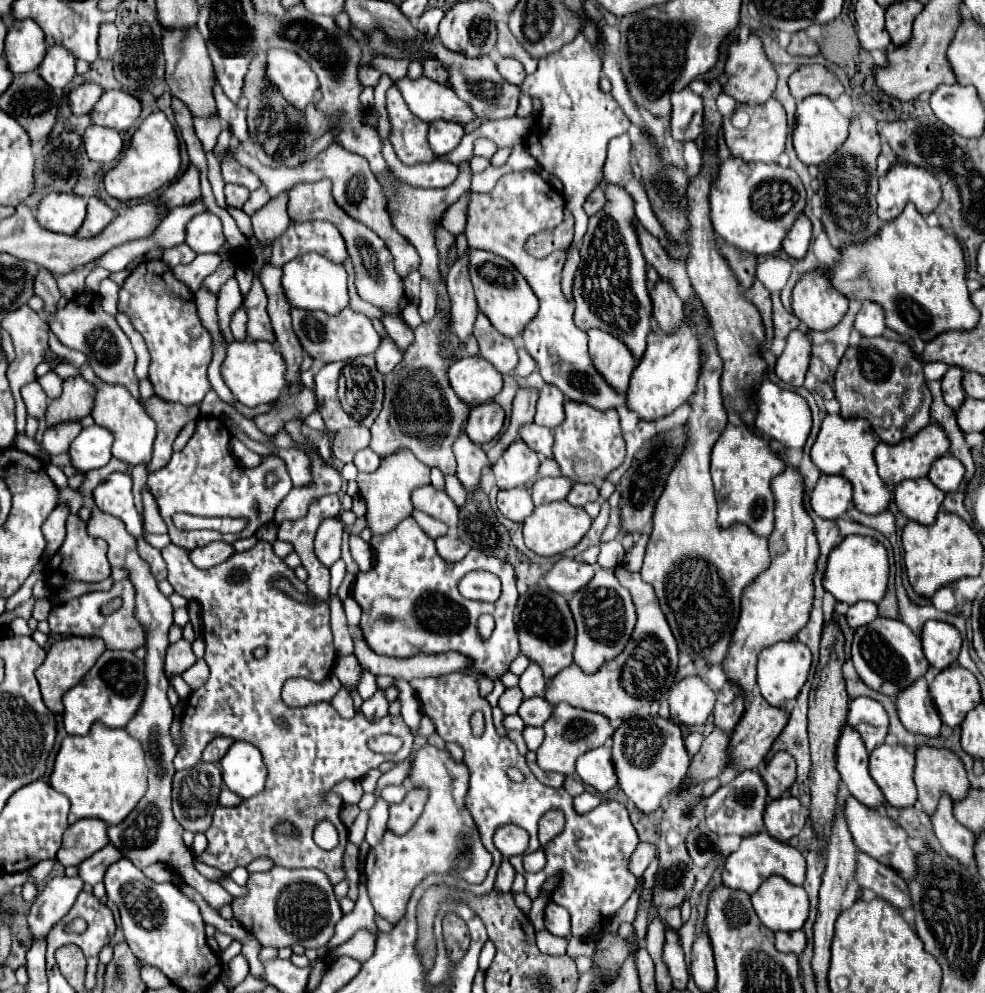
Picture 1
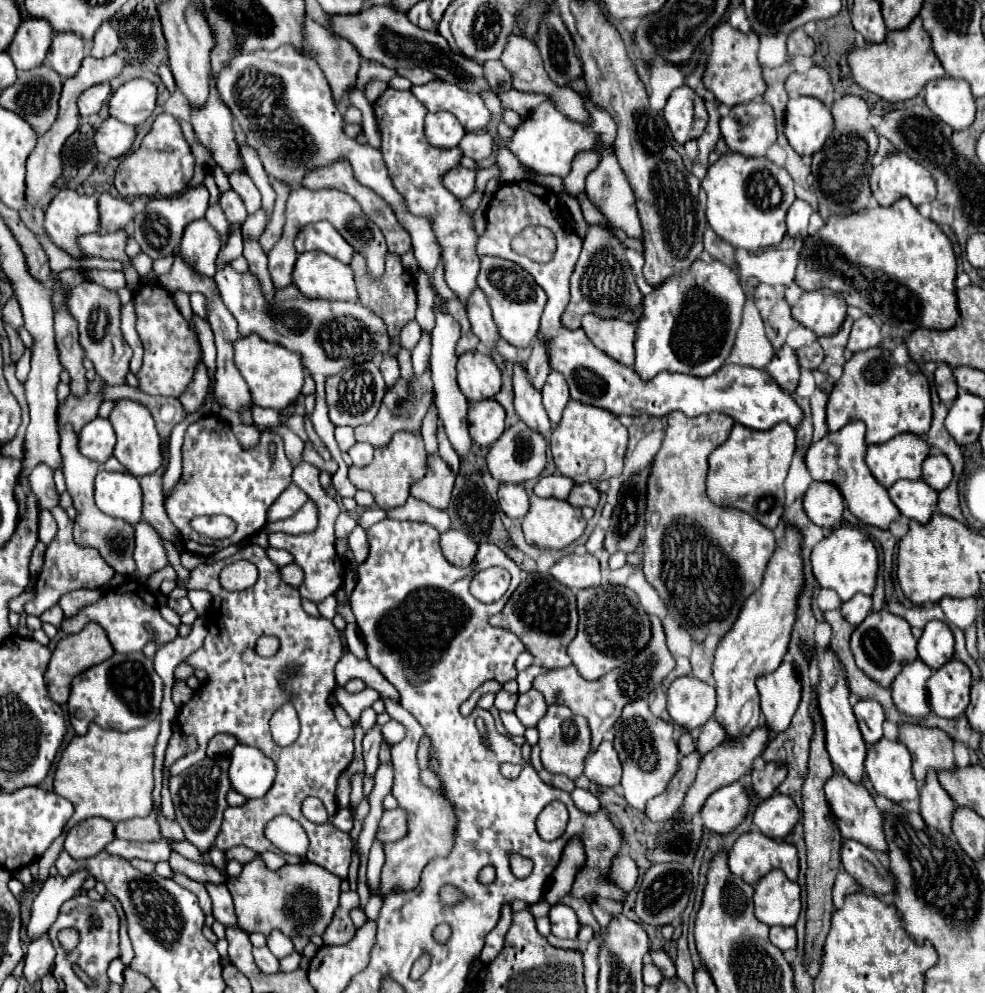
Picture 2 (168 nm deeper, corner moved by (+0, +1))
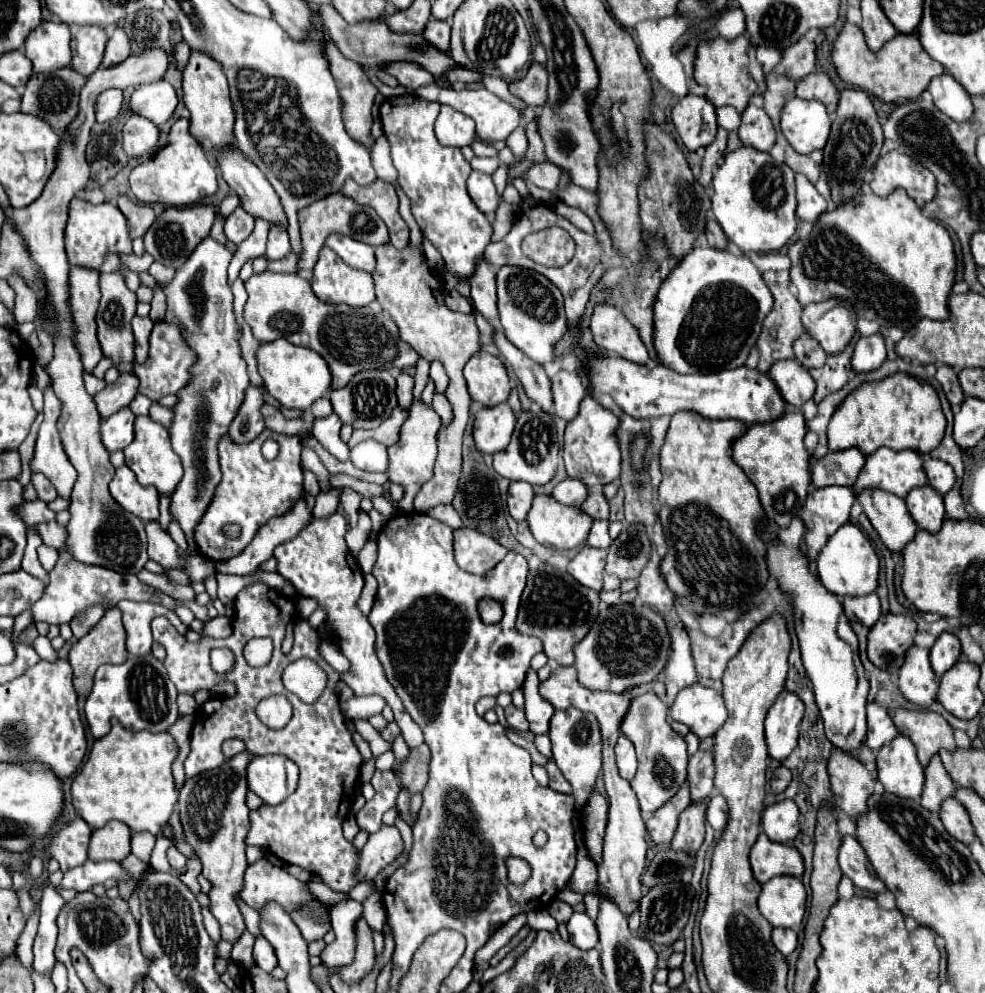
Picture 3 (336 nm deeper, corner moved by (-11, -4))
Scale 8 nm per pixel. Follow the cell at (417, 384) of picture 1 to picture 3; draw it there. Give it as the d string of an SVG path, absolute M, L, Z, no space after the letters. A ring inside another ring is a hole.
M395 407L391 417L387 421L383 421L383 425L379 425L377 429L369 429L369 431L363 431L363 429L357 429L353 431L351 439L349 439L349 447L355 447L357 443L365 441L365 439L375 439L383 445L395 445L399 441L399 429L403 425L403 421L407 419L407 409L403 407Z

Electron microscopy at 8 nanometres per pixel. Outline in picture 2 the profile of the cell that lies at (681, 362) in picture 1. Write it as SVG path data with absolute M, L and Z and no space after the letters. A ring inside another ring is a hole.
M700 258L694 260L688 270L672 274L660 286L656 286L650 296L644 296L644 302L642 302L644 312L638 318L638 326L636 326L634 370L640 376L644 376L644 380L654 378L662 370L682 372L682 374L692 374L692 376L710 376L724 364L724 360L732 352L744 302L746 302L746 294L740 286L738 268L730 268L718 260L710 264Z

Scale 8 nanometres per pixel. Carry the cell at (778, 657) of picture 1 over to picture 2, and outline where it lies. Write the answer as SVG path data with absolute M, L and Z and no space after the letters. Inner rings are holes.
M782 662L780 668L756 682L760 692L760 706L764 714L764 726L772 734L780 734L790 726L790 720L800 702L800 682L790 662Z

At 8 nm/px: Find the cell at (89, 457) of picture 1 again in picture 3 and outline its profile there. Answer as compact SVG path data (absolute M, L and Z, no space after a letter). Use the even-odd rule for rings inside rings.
M125 407L101 423L101 441L109 453L123 451L133 441L135 415Z

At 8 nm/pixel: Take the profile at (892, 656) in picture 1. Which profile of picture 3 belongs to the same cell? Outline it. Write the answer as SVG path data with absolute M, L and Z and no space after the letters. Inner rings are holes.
M887 613L881 615L879 621L869 631L867 643L867 657L877 667L891 675L895 675L907 651L913 647L917 633L917 623L907 615Z

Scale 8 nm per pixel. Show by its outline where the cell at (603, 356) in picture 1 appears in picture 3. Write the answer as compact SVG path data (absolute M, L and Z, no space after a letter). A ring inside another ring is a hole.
M597 305L593 309L589 329L599 349L639 365L647 363L649 355L639 337L639 331L613 305Z

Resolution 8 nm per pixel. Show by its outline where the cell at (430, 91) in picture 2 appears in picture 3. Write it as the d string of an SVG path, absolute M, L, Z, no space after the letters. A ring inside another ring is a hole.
M425 85L425 87L419 87L415 93L427 101L451 105L453 109L471 117L475 121L476 136L486 143L505 141L509 137L509 133L512 133L519 123L519 113L509 103L499 99L486 89L453 89L453 87L441 87L441 85Z

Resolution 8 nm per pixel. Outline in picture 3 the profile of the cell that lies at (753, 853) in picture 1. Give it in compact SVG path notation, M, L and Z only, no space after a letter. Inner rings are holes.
M761 833L755 841L755 845L751 847L749 861L751 861L753 877L759 883L767 883L769 879L773 879L777 875L803 877L803 873L805 873L801 853L791 845L769 841L769 837L765 833Z

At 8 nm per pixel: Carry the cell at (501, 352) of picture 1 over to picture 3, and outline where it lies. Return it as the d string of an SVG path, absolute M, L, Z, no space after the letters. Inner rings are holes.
M485 259L479 261L479 267L475 275L469 281L471 285L471 299L475 309L489 321L497 323L499 313L497 313L497 293L495 293L495 269L487 265Z

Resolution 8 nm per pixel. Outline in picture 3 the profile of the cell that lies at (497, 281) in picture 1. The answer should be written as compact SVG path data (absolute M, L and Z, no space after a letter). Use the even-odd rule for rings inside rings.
M501 267L497 271L499 315L505 337L539 365L553 361L553 343L559 341L567 329L561 291L541 273L523 267Z

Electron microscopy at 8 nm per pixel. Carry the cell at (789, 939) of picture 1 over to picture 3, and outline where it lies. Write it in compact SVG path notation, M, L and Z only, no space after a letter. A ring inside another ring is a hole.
M773 929L773 943L775 947L787 957L797 949L797 931L795 929Z

